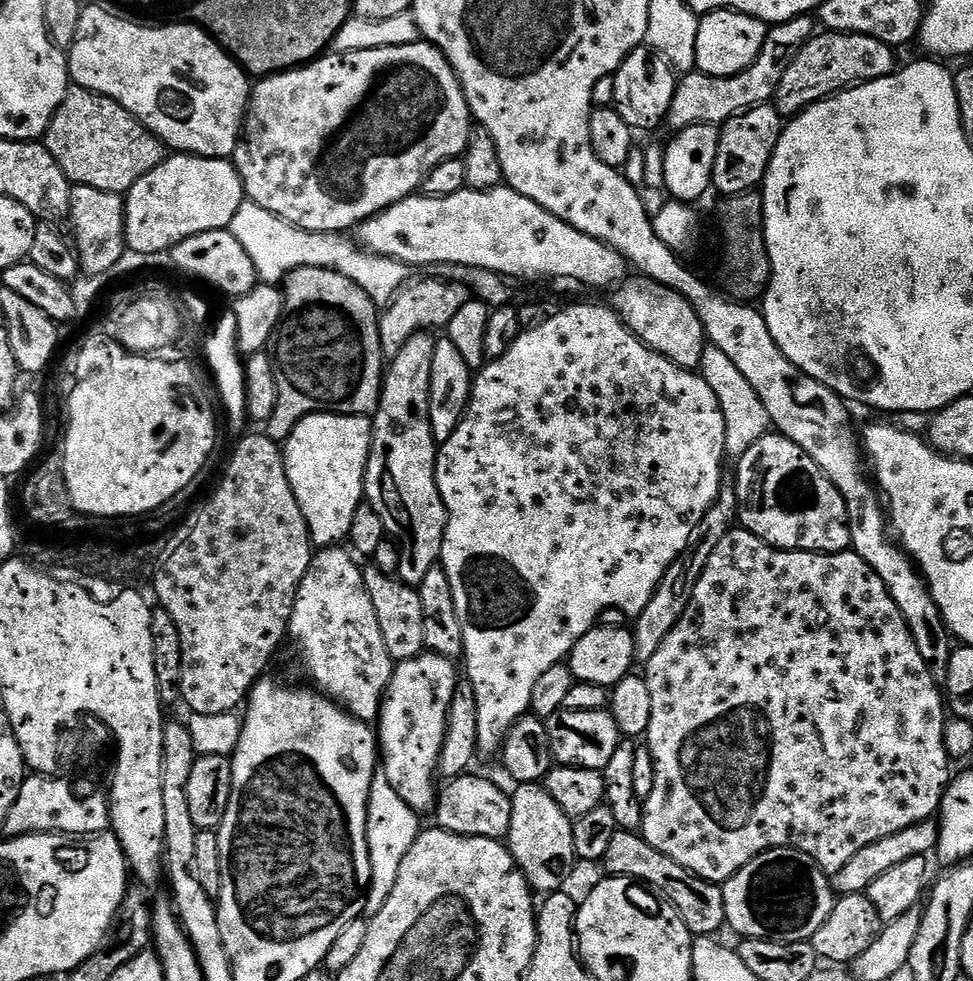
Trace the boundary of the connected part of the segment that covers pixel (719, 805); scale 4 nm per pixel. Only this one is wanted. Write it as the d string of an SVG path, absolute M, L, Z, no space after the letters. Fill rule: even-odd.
M742 526L733 527L732 531L726 534L726 538L722 538L722 542L718 542L718 546L714 546L714 554L710 554L710 562L706 562L706 570L702 574L702 578L698 578L698 586L694 586L694 594L690 598L690 606L686 606L682 618L678 618L678 626L674 626L674 630L670 630L670 634L666 634L662 647L654 653L654 658L646 661L643 668L644 681L646 686L650 686L652 706L646 746L654 758L654 790L650 790L650 798L643 801L642 804L644 810L642 835L646 842L650 842L650 846L654 846L654 850L662 850L662 854L666 854L666 858L674 858L674 862L678 862L678 866L690 870L695 876L700 876L704 880L710 881L711 884L723 885L725 880L738 874L738 870L742 870L742 866L746 866L758 854L771 848L802 850L806 854L810 854L810 858L814 858L814 862L818 862L818 866L823 872L831 874L842 870L842 866L846 866L846 862L850 862L850 858L854 858L854 854L858 854L858 850L870 846L870 842L878 842L878 838L890 838L890 834L898 834L902 830L906 830L906 826L914 826L923 820L931 820L939 813L940 803L944 797L944 791L948 789L950 779L950 771L948 772L950 761L944 745L946 700L942 695L941 685L932 676L932 669L922 658L922 654L918 654L918 646L914 646L914 638L910 634L898 606L894 606L894 598L890 598L882 578L878 578L878 574L874 574L874 570L870 570L870 566L866 562L862 562L862 558L857 552L851 550L829 553L788 552L785 548L770 547L766 541L750 534Z

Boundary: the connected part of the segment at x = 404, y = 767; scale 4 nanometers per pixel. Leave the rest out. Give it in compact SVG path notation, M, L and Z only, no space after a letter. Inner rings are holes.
M423 651L420 655L401 660L392 669L384 701L378 717L378 760L382 774L394 786L398 798L417 814L431 813L438 795L438 769L442 746L446 742L450 702L458 673L451 659L436 652Z

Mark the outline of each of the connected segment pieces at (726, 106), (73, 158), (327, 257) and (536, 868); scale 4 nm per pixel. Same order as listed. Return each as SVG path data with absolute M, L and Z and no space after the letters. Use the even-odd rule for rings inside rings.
M811 15L773 24L768 29L766 42L758 58L746 70L733 76L711 76L699 70L692 70L689 76L681 75L676 85L674 102L668 111L667 127L672 127L671 131L677 133L695 124L723 126L740 112L756 108L759 104L772 104L782 82L782 74L786 74L790 62L798 58L802 46L806 46L806 42L810 42L817 32L817 21Z
M79 86L69 87L62 106L54 114L42 144L62 166L73 185L94 186L94 190L126 194L146 174L166 159L166 145L140 120L135 120L109 96Z
M247 198L242 206L238 206L238 214L234 214L230 230L234 238L242 242L242 250L250 254L250 262L254 262L257 277L266 284L279 285L299 268L329 268L362 286L362 290L366 290L366 294L377 306L386 306L410 280L409 265L403 264L401 260L377 256L355 239L347 240L349 237L339 232L302 230L289 220L270 214L270 210L262 210L258 202Z
M543 783L521 784L515 790L517 792L511 793L512 813L510 830L506 837L508 849L527 878L533 893L551 894L561 891L566 876L577 864L572 833L573 817L564 813L562 806L558 806L558 802L550 798Z

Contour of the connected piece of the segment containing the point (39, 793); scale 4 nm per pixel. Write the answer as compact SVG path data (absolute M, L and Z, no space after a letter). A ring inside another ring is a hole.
M32 774L27 777L18 790L18 798L14 798L14 806L10 806L10 814L2 825L5 837L30 836L37 832L51 832L57 836L98 836L107 833L110 828L108 805L110 796L107 791L92 792L83 796L76 792L70 781L60 776L41 776Z

